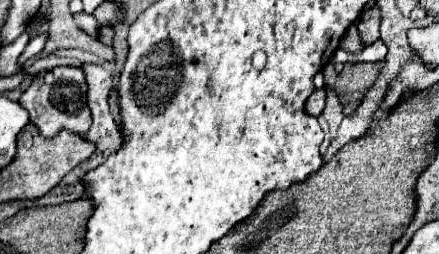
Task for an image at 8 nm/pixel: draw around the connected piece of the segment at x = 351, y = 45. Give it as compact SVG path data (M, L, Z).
M350 26L342 38L342 44L340 44L342 50L350 52L350 54L356 54L358 52L358 30L354 26Z

